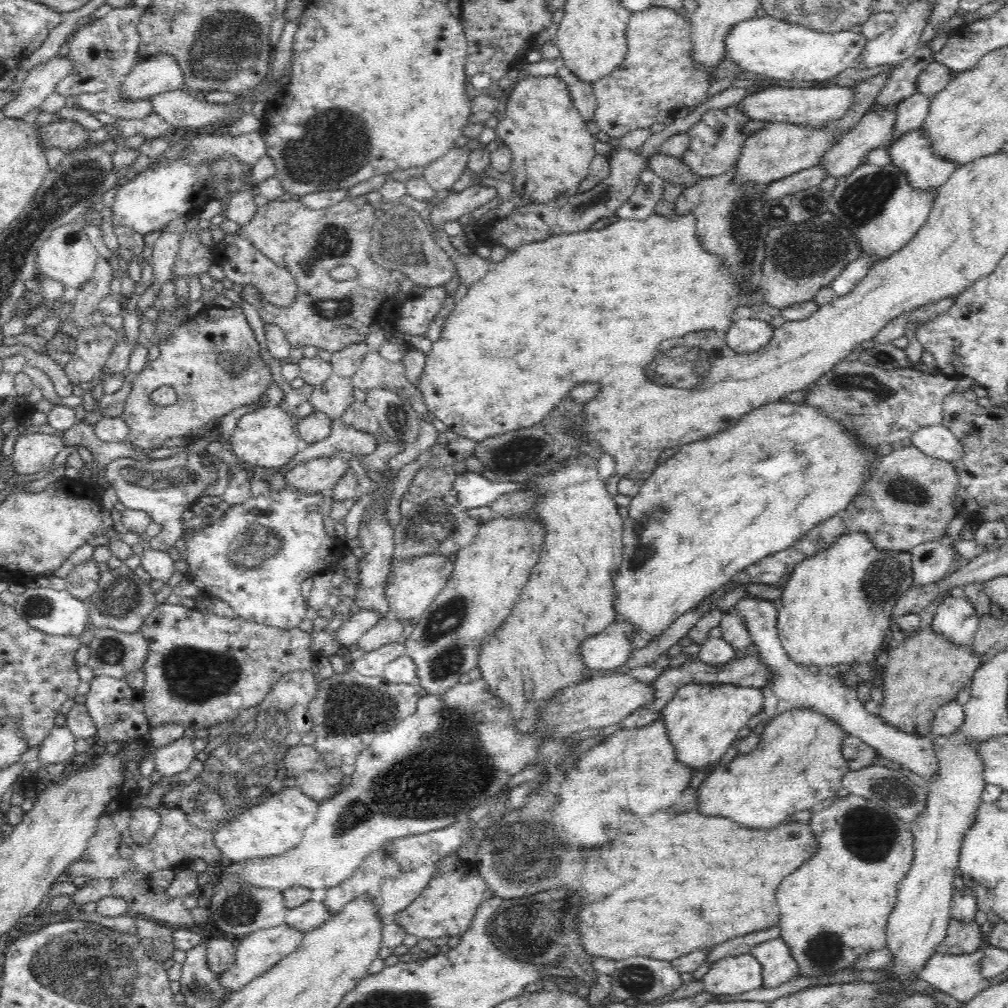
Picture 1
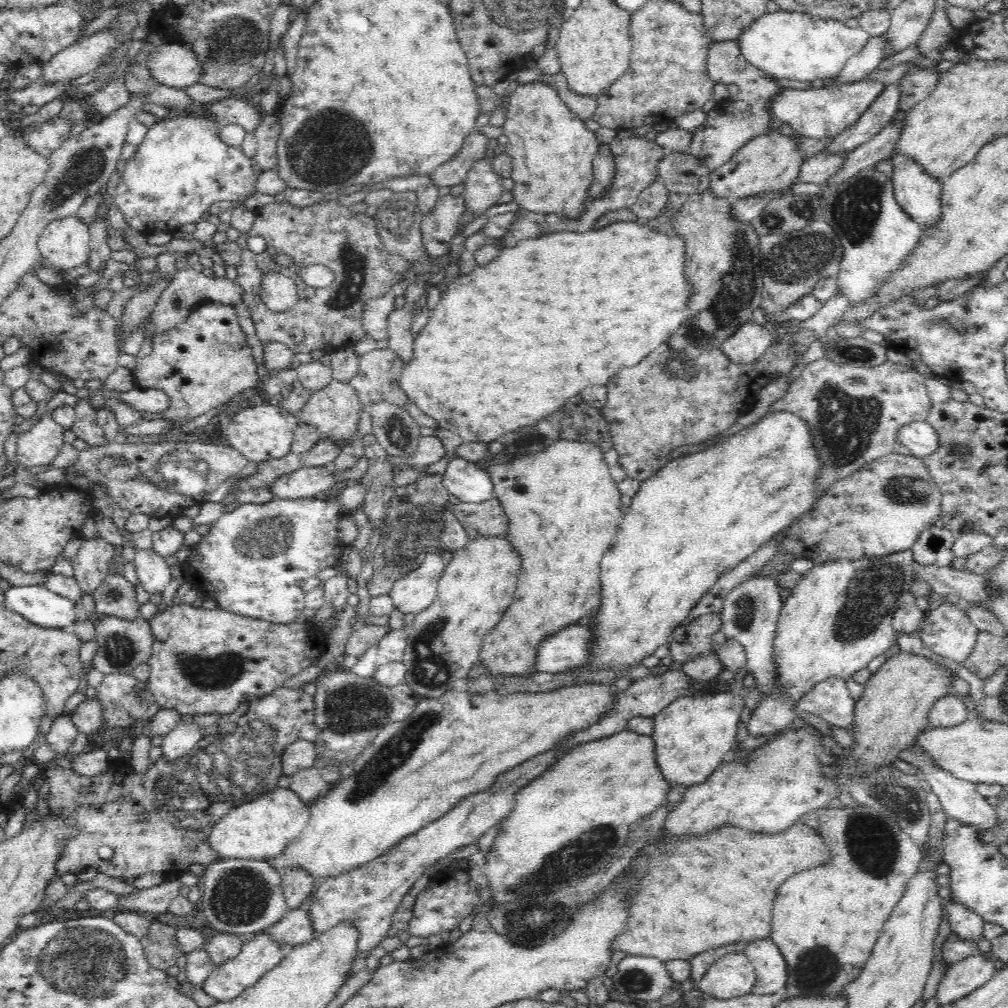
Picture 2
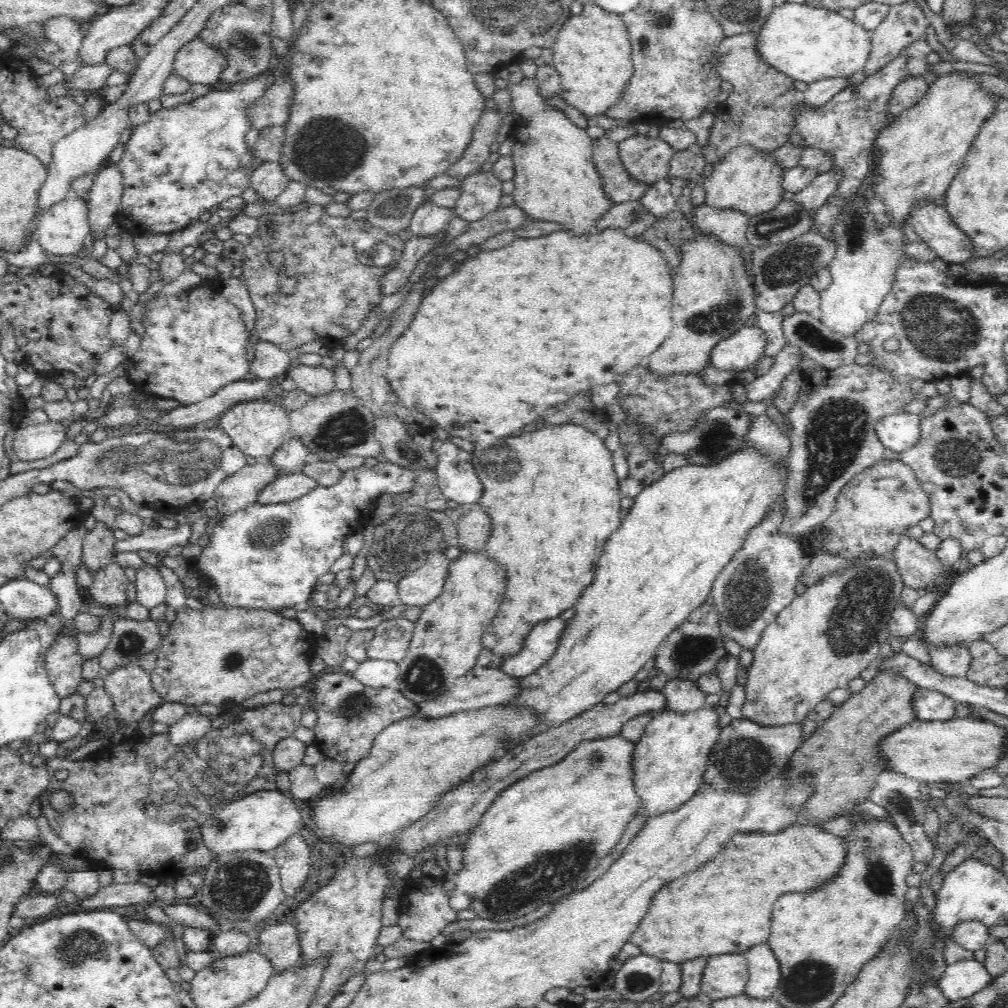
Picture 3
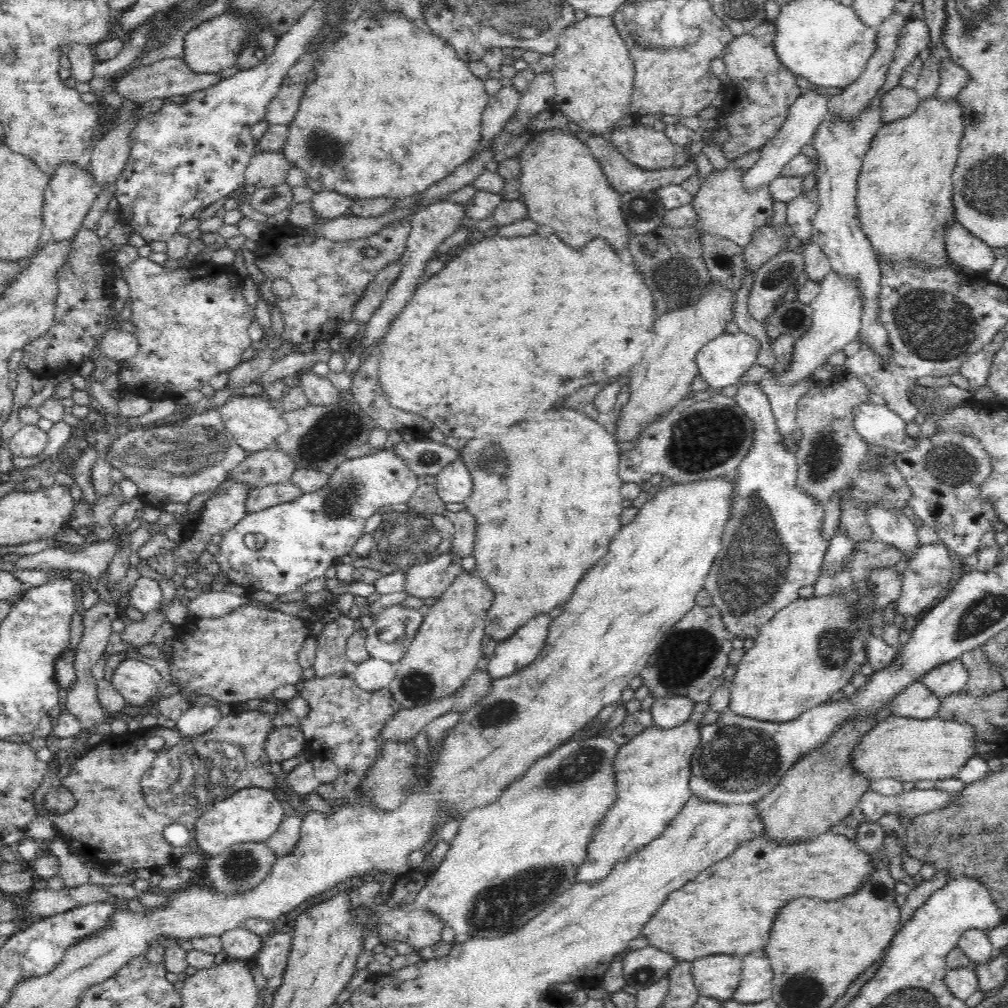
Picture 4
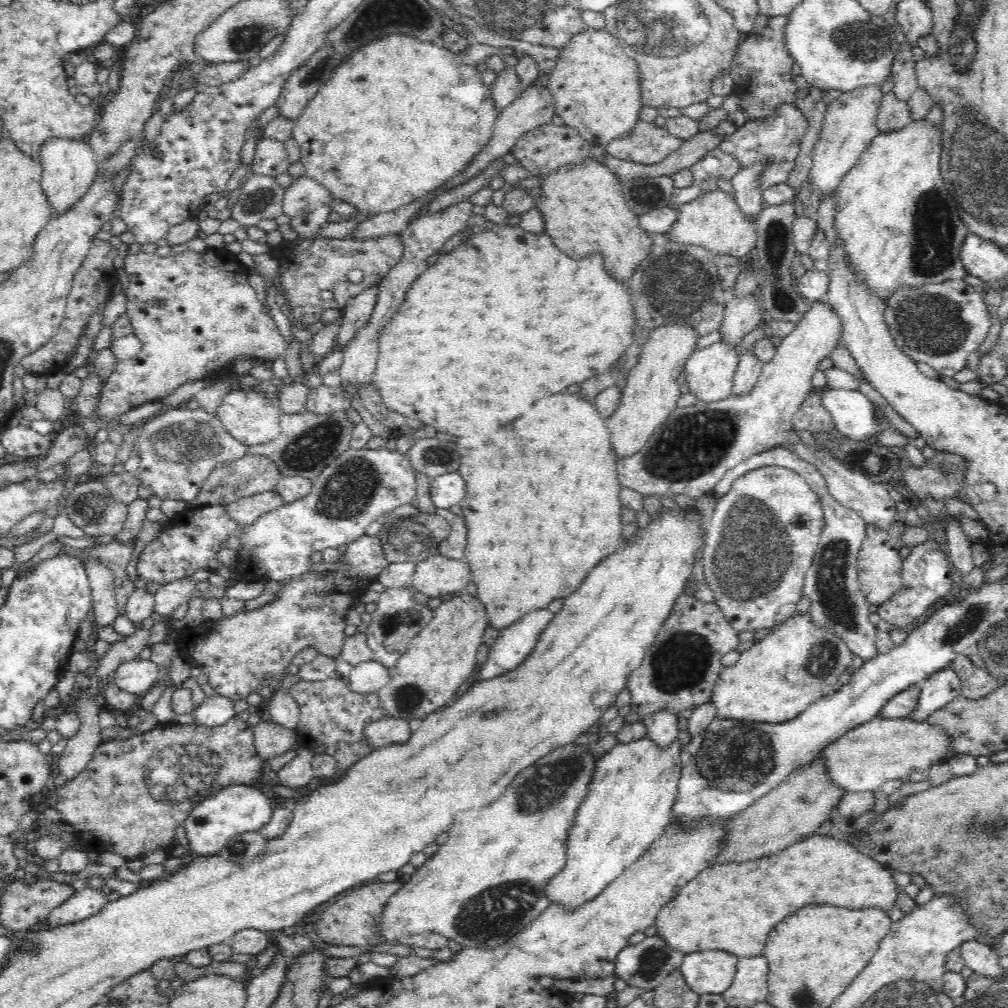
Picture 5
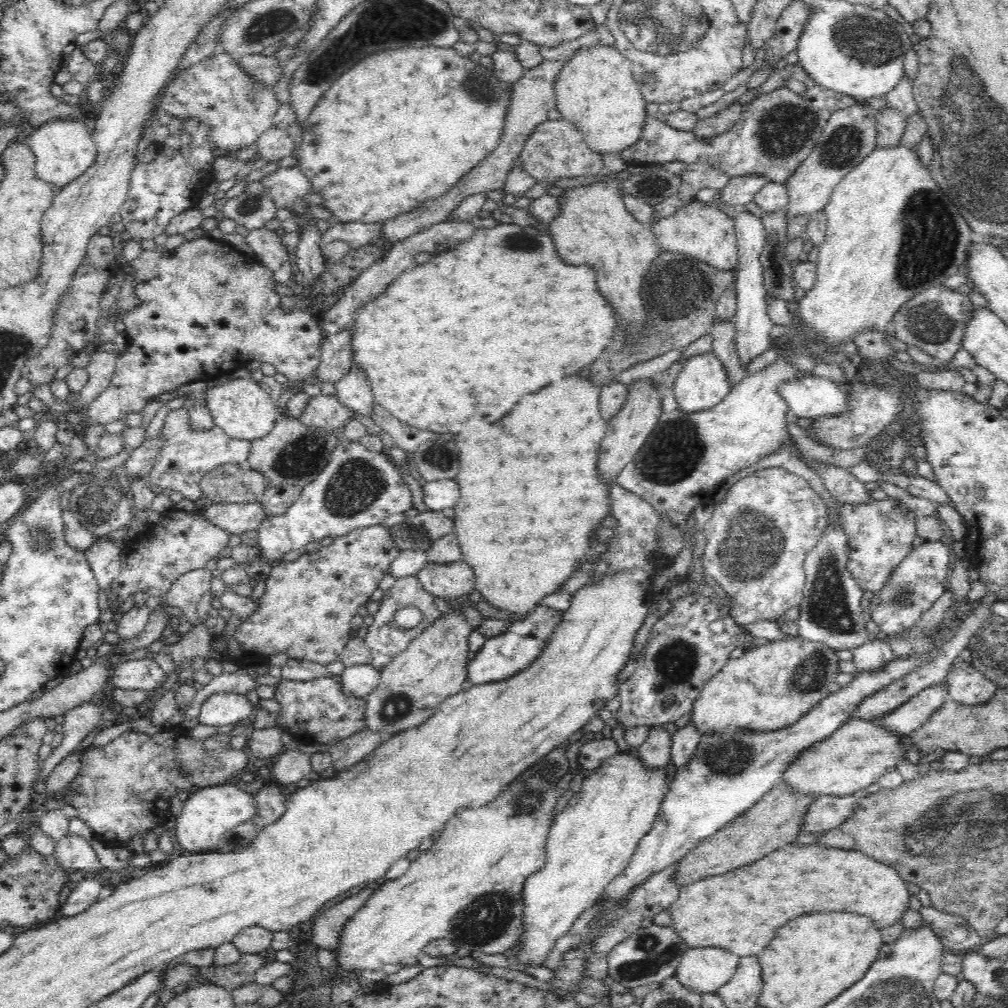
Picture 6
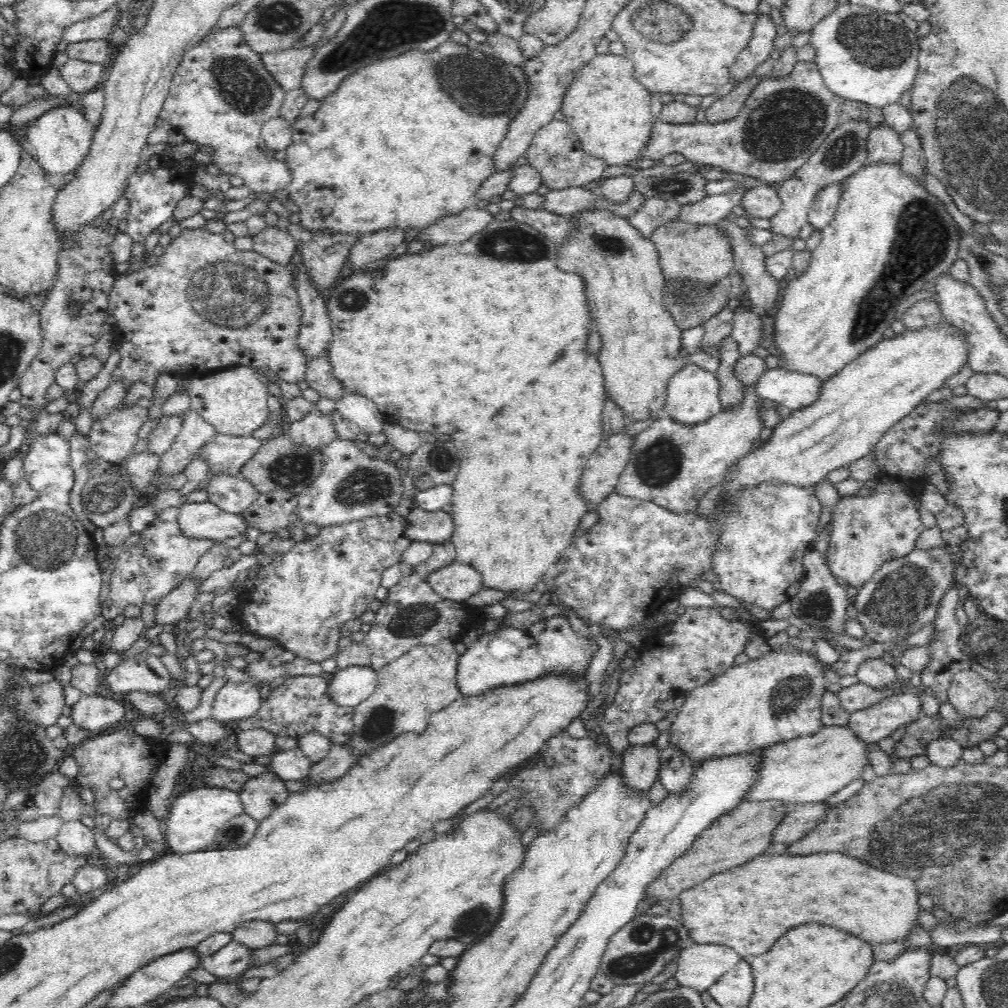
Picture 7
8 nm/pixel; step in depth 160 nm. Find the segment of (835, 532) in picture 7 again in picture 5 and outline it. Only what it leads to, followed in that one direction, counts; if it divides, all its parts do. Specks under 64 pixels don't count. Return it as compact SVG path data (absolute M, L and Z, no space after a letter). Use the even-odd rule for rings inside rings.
M899 513L898 518L888 528L880 528L865 522L866 536L864 536L864 542L860 546L856 566L862 592L866 595L870 605L880 606L900 588L904 560L900 555L900 549L904 546L901 538L908 526L905 519L906 515Z

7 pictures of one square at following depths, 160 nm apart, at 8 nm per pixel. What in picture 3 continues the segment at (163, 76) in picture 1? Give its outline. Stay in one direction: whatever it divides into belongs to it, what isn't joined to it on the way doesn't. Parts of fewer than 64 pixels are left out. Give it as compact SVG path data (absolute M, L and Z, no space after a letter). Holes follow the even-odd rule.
M196 36L177 52L173 71L190 84L208 84L221 78L225 66L225 54Z

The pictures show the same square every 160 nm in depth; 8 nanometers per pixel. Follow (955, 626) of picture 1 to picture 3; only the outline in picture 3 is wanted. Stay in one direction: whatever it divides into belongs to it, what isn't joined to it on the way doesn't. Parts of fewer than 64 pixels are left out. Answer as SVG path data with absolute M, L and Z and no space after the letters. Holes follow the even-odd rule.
M952 645L946 647L929 646L930 666L943 676L949 678L967 677L971 666L970 651L966 645Z

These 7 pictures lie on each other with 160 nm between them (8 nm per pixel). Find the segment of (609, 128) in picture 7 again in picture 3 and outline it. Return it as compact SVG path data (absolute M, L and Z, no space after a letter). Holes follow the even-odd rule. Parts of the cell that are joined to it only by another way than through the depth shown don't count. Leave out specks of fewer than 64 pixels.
M590 3L579 16L570 17L560 29L553 46L553 67L560 74L558 97L586 118L606 115L622 98L633 75L629 32L621 14L611 13Z

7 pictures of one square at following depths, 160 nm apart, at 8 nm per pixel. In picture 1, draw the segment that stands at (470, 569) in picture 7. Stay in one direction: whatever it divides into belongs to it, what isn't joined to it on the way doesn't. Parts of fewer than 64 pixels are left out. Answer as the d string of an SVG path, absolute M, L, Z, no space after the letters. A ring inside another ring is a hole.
M427 554L414 557L407 561L396 561L393 566L393 581L386 587L385 595L389 612L386 616L393 616L401 621L413 622L434 602L436 595L448 582L453 563L448 556Z

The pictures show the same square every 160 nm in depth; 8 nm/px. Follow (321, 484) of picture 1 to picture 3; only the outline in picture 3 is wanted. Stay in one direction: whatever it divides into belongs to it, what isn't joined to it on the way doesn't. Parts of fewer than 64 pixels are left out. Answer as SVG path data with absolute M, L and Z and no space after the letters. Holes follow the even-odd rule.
M301 472L279 476L260 490L256 503L261 505L284 503L310 493L317 486L318 483Z

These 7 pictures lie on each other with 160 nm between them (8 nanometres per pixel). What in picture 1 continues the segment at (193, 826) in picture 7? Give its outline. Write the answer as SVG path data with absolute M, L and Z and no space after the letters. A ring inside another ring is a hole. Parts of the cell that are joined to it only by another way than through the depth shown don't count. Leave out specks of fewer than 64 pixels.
M283 787L264 803L250 807L216 831L214 844L229 863L245 863L253 858L278 856L300 842L306 826L314 820L320 802L312 800L294 787Z

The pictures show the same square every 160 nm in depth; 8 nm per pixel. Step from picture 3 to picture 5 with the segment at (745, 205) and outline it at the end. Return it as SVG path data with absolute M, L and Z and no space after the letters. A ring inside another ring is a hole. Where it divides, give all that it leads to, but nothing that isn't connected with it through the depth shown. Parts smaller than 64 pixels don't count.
M718 189L705 192L699 198L682 204L677 210L677 220L664 235L673 243L701 246L716 256L732 256L746 261L753 254L756 244L757 224L749 222L737 202Z

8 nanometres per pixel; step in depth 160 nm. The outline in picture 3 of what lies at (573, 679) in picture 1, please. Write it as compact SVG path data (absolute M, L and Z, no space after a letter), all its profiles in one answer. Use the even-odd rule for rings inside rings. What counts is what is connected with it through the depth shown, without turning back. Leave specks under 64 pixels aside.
M581 424L544 426L534 432L524 432L522 436L502 438L500 452L498 446L500 442L492 446L476 444L471 462L482 481L482 496L478 503L492 519L486 554L504 566L508 578L504 602L484 632L483 646L504 657L520 652L532 626L556 618L576 604L584 586L594 580L596 562L604 552L604 544L608 536L620 528L623 517L620 516L619 479L614 470L612 451L606 446L605 439L589 428Z

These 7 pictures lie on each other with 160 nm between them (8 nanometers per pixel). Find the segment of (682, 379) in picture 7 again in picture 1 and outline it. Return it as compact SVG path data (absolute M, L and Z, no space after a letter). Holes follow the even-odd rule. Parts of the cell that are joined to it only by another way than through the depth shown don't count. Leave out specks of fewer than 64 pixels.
M742 318L726 332L727 345L738 354L750 354L764 348L773 336L775 322L762 322L756 318Z

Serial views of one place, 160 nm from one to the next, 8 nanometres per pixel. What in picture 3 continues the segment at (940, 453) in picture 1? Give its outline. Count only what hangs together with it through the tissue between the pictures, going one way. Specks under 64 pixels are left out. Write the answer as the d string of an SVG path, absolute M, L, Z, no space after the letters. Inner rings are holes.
M894 412L878 418L874 424L874 433L890 452L908 450L918 442L921 420L917 414Z

